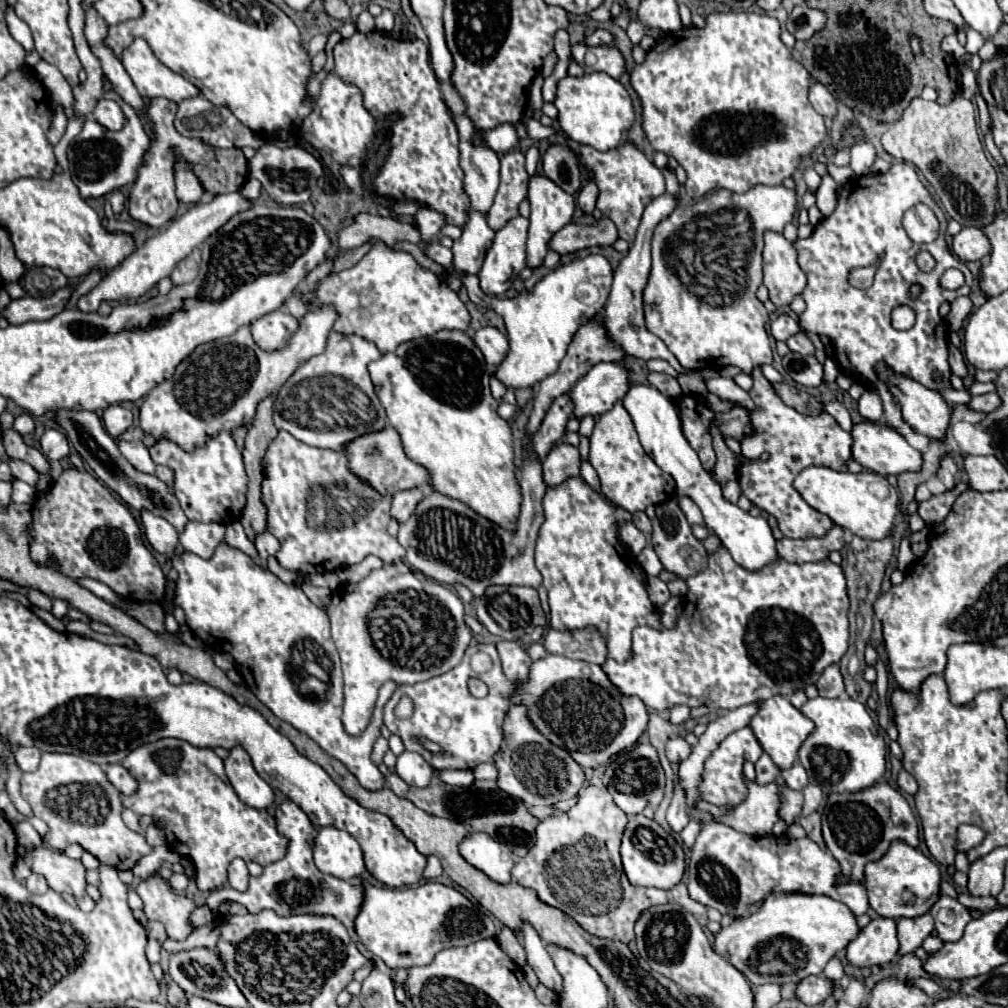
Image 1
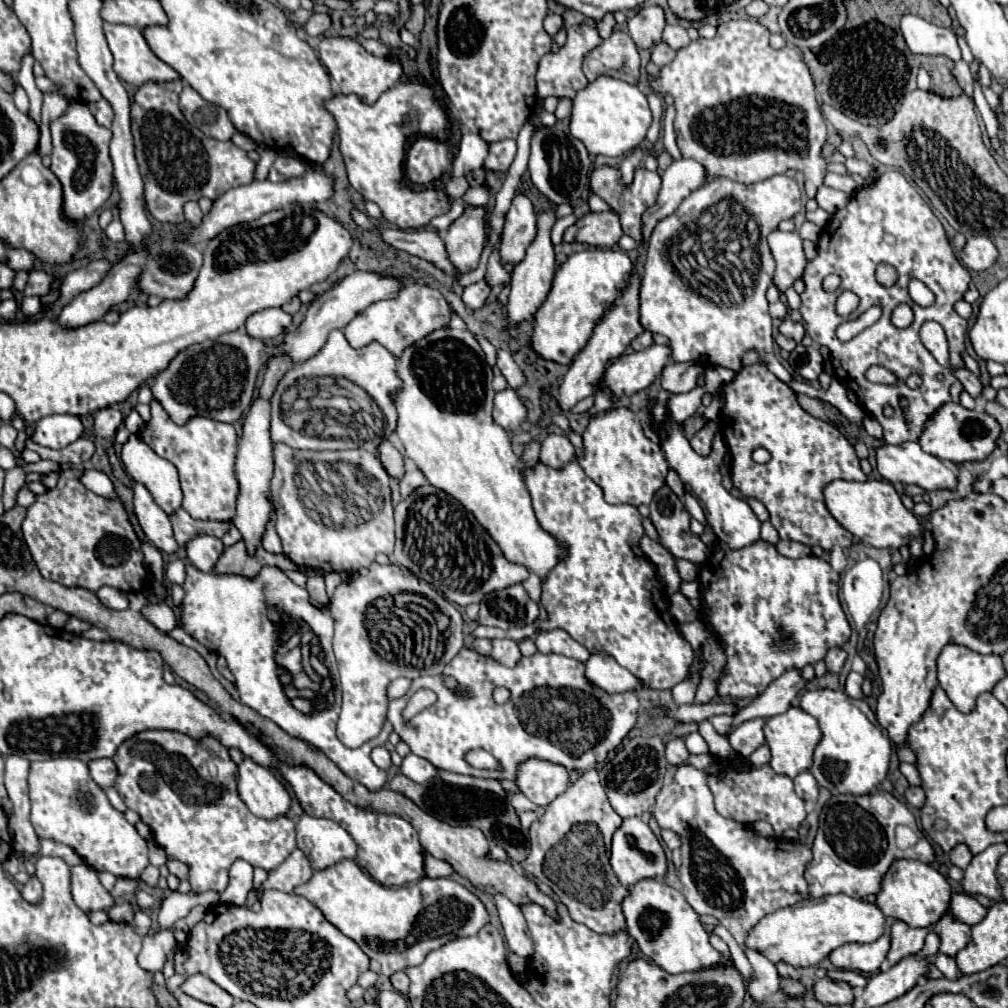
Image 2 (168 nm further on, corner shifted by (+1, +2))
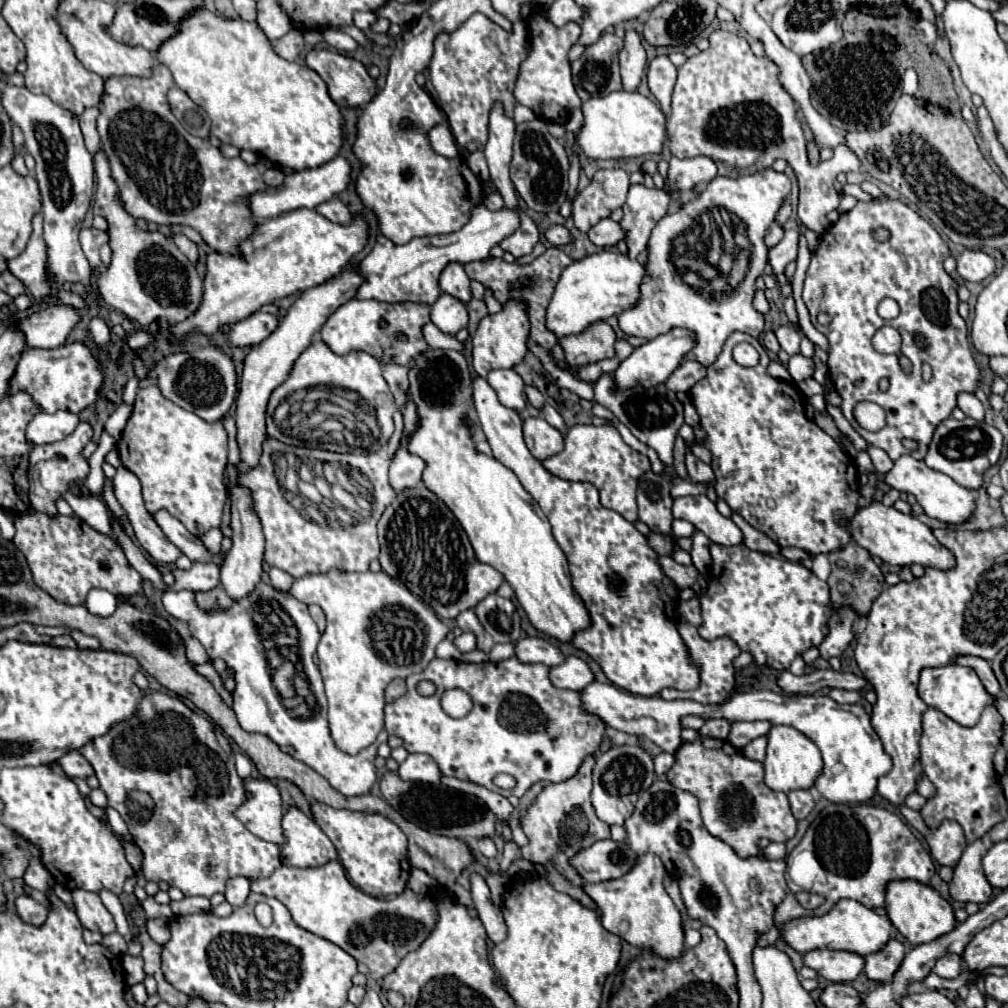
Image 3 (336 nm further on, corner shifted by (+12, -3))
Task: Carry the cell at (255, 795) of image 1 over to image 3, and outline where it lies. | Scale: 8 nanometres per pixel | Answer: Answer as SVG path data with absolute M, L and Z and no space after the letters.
M245 779L245 787L247 801L237 809L237 819L241 819L259 839L283 847L283 807L277 787L265 779Z

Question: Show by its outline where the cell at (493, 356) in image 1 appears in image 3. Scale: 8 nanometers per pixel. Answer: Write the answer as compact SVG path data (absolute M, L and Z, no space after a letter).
M497 369L497 371L489 373L487 381L495 389L499 401L505 407L509 407L517 413L521 413L525 409L525 397L523 397L525 383L513 369Z

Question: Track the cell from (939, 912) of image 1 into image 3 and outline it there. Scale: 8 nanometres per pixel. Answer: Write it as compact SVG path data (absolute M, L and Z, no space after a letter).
M945 955L945 957L941 957L935 963L933 973L937 973L943 979L955 979L955 977L959 977L961 975L961 957L957 957L957 955Z

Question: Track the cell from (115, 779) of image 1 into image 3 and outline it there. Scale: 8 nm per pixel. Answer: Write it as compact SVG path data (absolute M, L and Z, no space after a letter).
M69 751L63 757L57 759L57 763L61 765L61 769L71 775L71 777L79 777L85 779L89 775L93 775L93 767L85 761L85 757L79 751Z

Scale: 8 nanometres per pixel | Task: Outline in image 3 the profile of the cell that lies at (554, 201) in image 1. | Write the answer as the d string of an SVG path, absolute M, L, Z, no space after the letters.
M509 301L495 315L481 319L475 335L473 335L473 369L483 378L493 369L513 369L519 365L527 353L527 337L529 337L529 319L523 303Z

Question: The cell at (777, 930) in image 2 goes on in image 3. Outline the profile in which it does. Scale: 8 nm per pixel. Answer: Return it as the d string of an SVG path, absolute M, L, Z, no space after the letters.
M843 899L823 917L789 921L781 929L781 933L785 941L799 953L807 953L813 949L833 949L833 951L851 951L861 957L867 957L869 953L877 953L887 945L893 933L893 923L889 921L889 917L881 917L857 901Z

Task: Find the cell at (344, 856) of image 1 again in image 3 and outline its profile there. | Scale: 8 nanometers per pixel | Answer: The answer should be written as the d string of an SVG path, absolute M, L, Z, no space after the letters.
M291 805L285 811L283 829L287 841L281 849L281 857L285 865L319 867L337 859L335 845L321 831L321 827L299 807Z

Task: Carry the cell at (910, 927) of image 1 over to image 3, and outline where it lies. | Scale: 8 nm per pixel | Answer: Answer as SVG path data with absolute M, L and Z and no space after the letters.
M891 939L885 949L865 957L863 971L865 971L867 979L871 979L875 983L891 981L893 973L897 971L897 965L901 965L901 957L905 957L905 947L899 941Z

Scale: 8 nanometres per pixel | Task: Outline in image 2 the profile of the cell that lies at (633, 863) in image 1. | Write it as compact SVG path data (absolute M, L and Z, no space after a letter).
M638 816L624 820L622 826L616 830L616 834L612 838L610 864L612 864L612 870L616 872L618 880L624 886L638 884L640 880L646 880L646 878L662 880L668 872L668 860L666 860L666 854L664 854L664 846L652 834L652 830L648 826L644 826L644 822Z

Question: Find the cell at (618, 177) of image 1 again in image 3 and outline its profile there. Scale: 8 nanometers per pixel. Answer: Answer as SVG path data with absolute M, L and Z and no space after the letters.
M631 185L627 201L623 205L621 227L627 231L629 257L641 259L647 253L647 243L653 227L661 217L669 213L671 197L667 191L647 189L645 185Z

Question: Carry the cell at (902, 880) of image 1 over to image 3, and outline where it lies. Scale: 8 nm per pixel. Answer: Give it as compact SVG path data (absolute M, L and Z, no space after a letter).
M891 881L887 885L887 915L891 923L899 929L899 933L913 945L929 943L949 931L955 929L953 907L929 885L921 885L917 881Z

